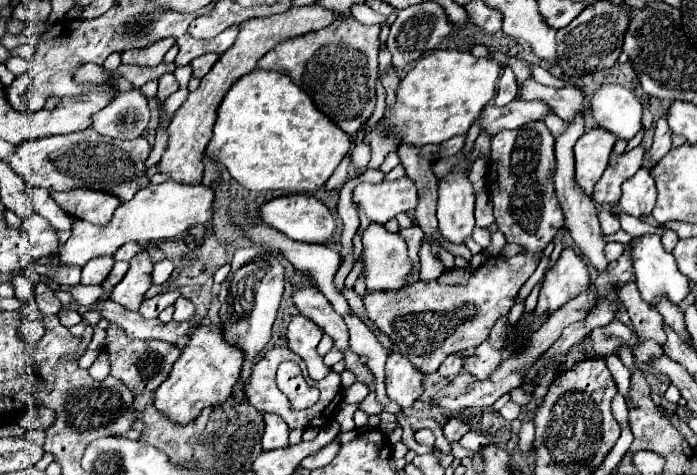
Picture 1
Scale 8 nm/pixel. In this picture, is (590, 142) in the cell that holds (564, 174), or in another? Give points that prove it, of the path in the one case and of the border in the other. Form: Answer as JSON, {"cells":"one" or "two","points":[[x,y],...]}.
{"cells":"two","points":[[585,133],[578,138],[573,149],[575,179],[581,191],[592,195]]}

